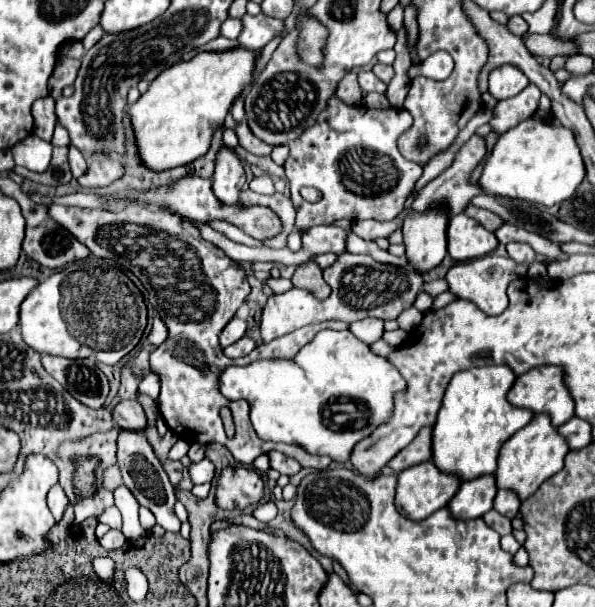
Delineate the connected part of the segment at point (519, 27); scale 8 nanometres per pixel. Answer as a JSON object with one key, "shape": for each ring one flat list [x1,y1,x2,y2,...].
{"shape":[[513,16,513,18,509,20,507,28,509,28,513,34,519,34,519,36,525,36,525,34,529,32,529,28,527,28,527,22,525,22,521,16]]}

